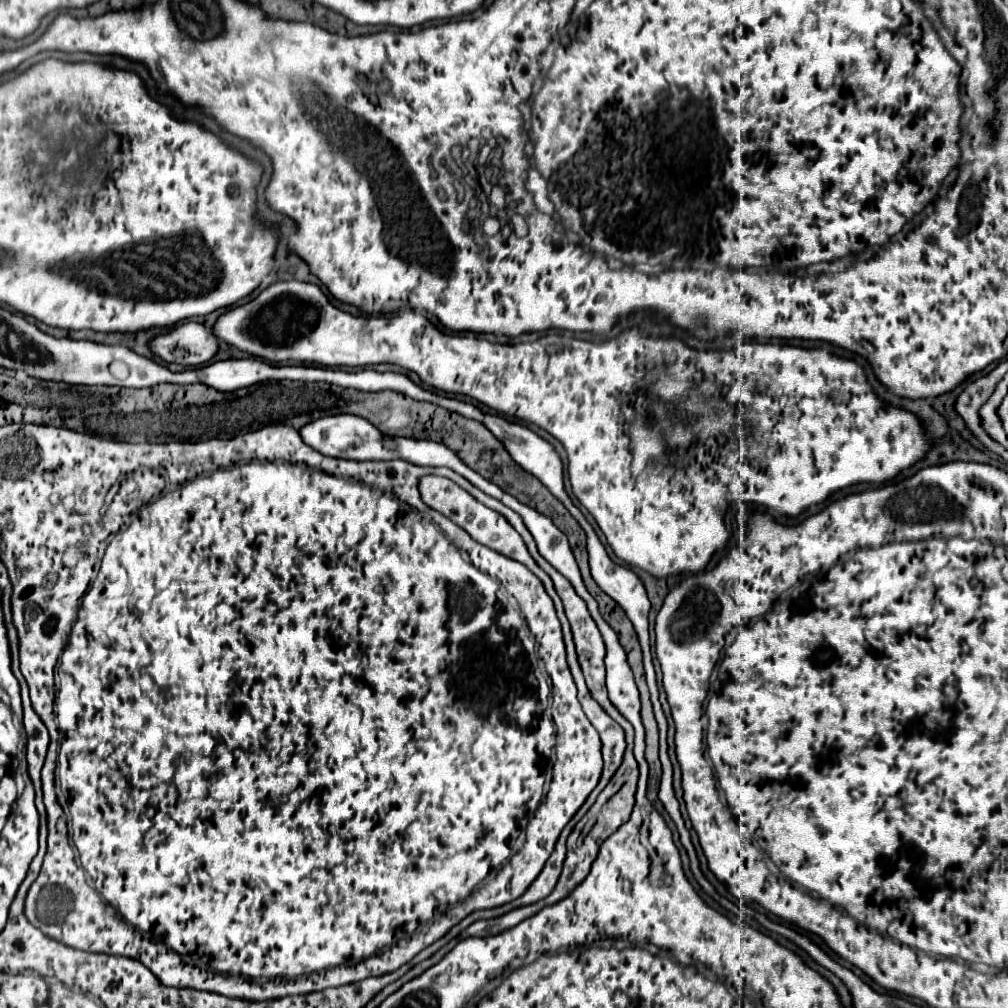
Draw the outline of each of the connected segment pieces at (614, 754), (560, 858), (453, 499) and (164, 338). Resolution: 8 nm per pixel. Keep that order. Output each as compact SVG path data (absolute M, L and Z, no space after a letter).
M568 646L568 666L570 666L570 672L574 676L574 682L578 686L578 700L588 716L588 720L592 722L592 726L598 730L600 734L600 740L602 740L602 756L604 756L604 772L602 772L602 778L596 786L596 790L592 792L590 796L590 802L592 798L596 798L604 786L610 782L610 778L614 776L614 772L618 770L618 766L622 764L622 756L624 756L624 748L626 748L626 742L624 742L624 730L602 710L602 706L590 696L586 684L584 684L584 678L582 678L582 670L580 670L580 664L576 660L576 652L574 652L574 646Z
M558 840L558 842L556 842L556 848L554 848L554 852L552 852L552 856L548 858L548 862L546 862L546 866L544 866L544 870L542 870L540 876L530 884L530 888L528 888L518 900L508 902L508 904L504 904L504 906L500 906L500 908L486 910L486 912L482 914L482 918L496 918L496 916L506 914L506 912L510 912L510 910L514 910L514 908L528 906L528 904L534 904L534 902L542 900L542 898L546 898L546 896L554 890L554 886L556 886L556 882L558 882L558 876L560 876L560 872L562 872L562 862L564 862L564 858L566 858L566 840Z
M424 476L424 478L420 478L418 488L422 488L420 492L422 492L422 500L424 500L426 506L430 506L430 508L442 512L446 518L450 518L454 524L458 524L460 528L464 528L464 530L466 530L474 540L478 540L480 544L484 544L484 546L488 546L488 548L492 548L492 550L496 550L496 552L500 552L500 554L504 554L504 556L508 556L508 558L512 558L512 560L516 560L516 562L528 566L530 572L534 572L542 582L546 582L546 586L550 586L546 572L532 560L532 556L530 556L528 550L526 550L524 540L522 540L520 534L506 522L506 518L504 518L502 514L498 514L498 512L490 510L488 506L480 504L476 498L472 498L472 496L470 496L466 490L462 490L458 484L454 484L454 482L448 480L448 478L442 478L442 476Z
M198 322L178 324L168 332L156 334L148 348L164 362L182 366L198 366L208 362L218 352L218 340L210 328Z

